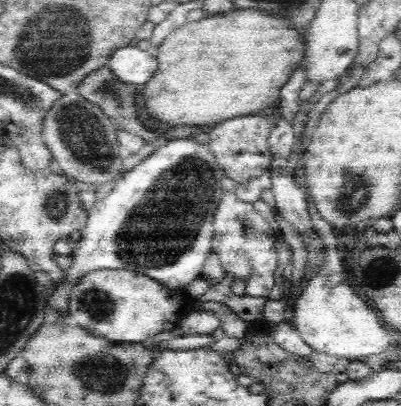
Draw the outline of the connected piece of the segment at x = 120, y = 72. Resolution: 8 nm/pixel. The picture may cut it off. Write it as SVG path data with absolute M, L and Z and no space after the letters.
M123 47L114 53L107 65L116 77L130 85L146 85L158 70L157 57L138 47Z

